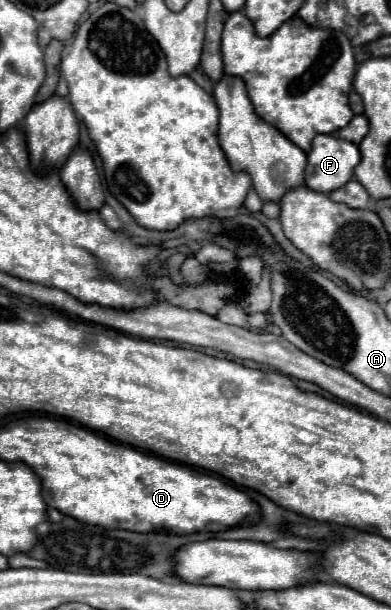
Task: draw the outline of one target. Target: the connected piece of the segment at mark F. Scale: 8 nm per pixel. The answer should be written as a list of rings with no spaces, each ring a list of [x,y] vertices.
[[[317,135],[313,139],[313,149],[307,155],[305,183],[313,191],[331,193],[353,177],[353,169],[359,161],[361,151],[355,143],[333,135]]]

